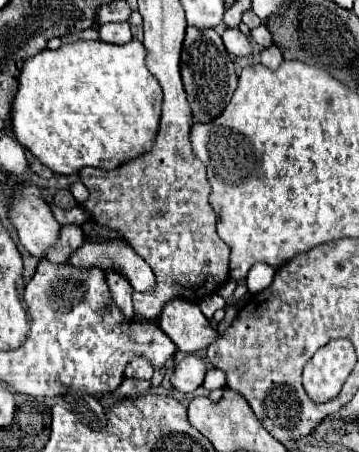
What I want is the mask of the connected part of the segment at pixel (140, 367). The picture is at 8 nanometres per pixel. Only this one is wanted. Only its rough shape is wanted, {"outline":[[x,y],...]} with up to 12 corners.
{"outline":[[134,357],[124,377],[150,379],[154,373],[146,357]]}

